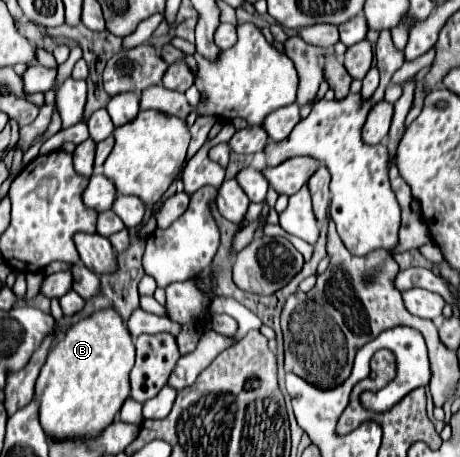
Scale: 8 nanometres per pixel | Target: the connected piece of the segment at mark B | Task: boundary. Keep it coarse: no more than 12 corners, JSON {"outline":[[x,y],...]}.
{"outline":[[116,310],[72,324],[36,382],[48,438],[92,438],[130,396]]}

